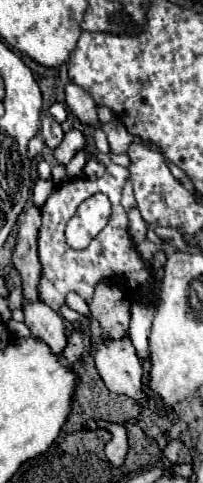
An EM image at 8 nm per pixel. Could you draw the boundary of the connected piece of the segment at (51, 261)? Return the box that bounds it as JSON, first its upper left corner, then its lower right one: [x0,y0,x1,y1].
[37,155,151,311]

